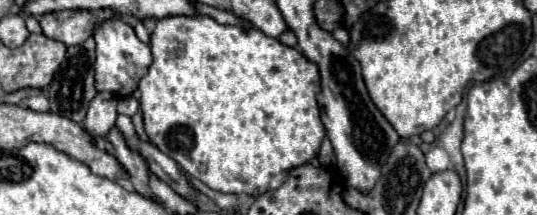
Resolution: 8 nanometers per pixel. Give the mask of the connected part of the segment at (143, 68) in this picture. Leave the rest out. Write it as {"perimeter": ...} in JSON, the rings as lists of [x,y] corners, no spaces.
{"perimeter":[[[106,19],[102,23],[94,23],[92,37],[96,41],[96,89],[110,91],[116,97],[134,95],[140,79],[148,71],[152,63],[152,51],[146,43],[142,43],[134,29],[120,19]]]}

